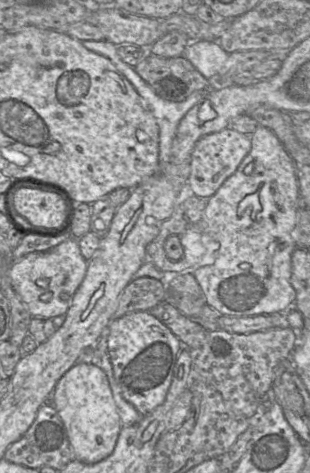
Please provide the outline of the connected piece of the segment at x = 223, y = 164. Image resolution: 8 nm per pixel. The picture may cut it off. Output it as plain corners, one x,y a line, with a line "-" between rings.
230,128
201,137
194,146
190,160
188,192
202,199
213,196
223,182
235,173
251,150
251,137

